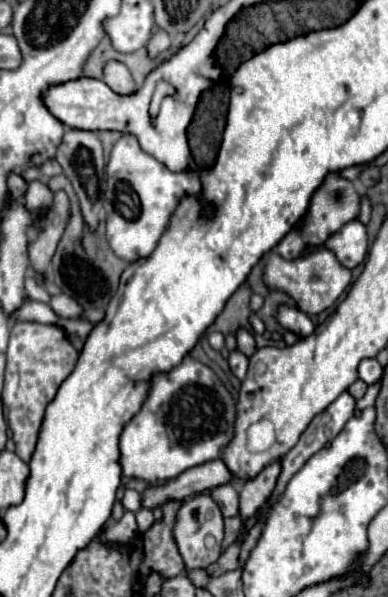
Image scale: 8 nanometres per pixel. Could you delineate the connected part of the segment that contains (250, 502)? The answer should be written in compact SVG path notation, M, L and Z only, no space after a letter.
M274 461L266 465L256 477L242 483L240 489L240 519L242 519L242 531L250 517L256 515L256 511L268 501L276 479L280 475L280 461Z

